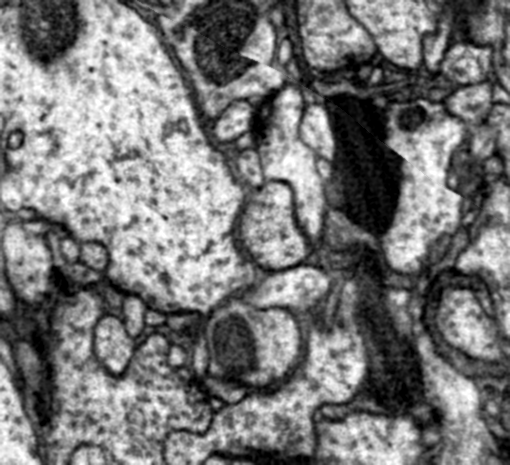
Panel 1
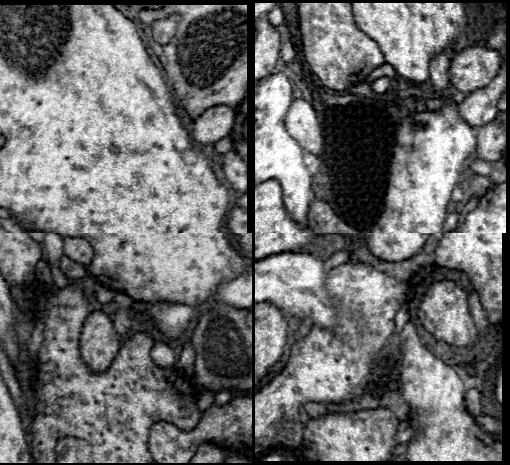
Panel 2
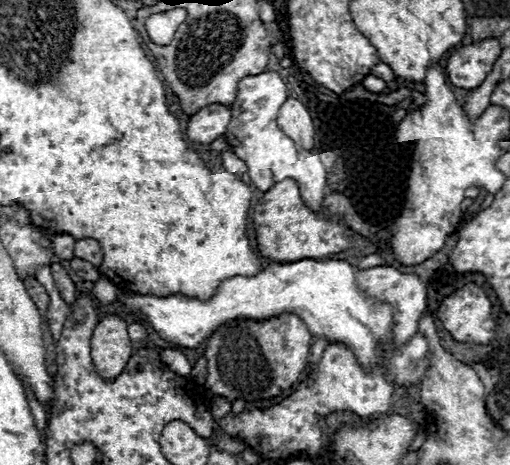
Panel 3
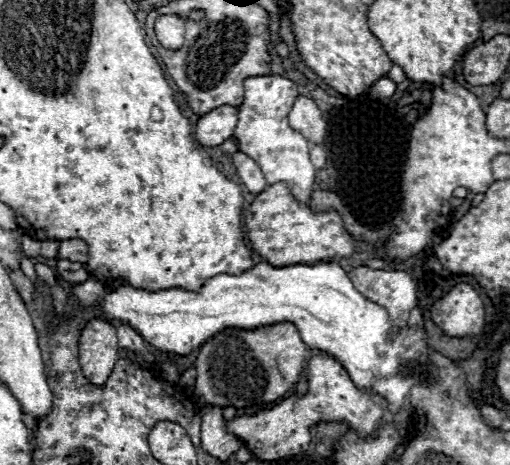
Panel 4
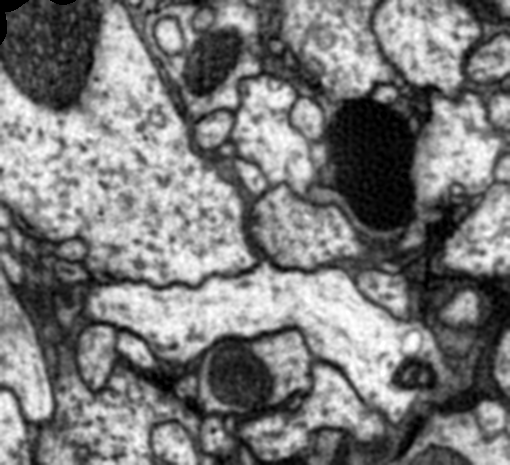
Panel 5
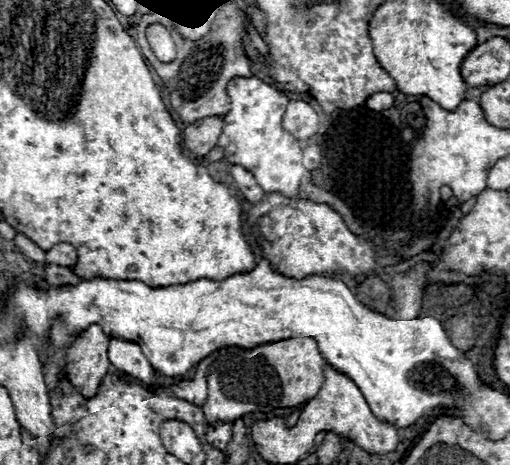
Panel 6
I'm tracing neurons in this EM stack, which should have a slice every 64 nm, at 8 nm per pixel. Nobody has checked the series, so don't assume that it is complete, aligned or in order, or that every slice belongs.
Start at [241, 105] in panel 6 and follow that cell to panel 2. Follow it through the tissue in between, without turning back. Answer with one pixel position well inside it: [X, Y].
[261, 137]

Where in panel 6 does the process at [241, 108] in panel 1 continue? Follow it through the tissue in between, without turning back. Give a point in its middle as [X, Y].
[204, 135]

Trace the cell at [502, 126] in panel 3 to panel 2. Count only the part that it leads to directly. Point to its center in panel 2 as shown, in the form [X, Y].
[492, 140]

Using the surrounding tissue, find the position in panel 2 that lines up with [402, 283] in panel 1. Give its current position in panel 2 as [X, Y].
[384, 274]

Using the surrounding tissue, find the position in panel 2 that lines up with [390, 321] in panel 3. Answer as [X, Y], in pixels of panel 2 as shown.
[370, 318]

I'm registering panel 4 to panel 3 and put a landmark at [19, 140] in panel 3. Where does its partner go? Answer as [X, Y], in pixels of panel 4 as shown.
[30, 139]

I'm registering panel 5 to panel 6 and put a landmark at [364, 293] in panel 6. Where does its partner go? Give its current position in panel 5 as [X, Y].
[371, 290]

